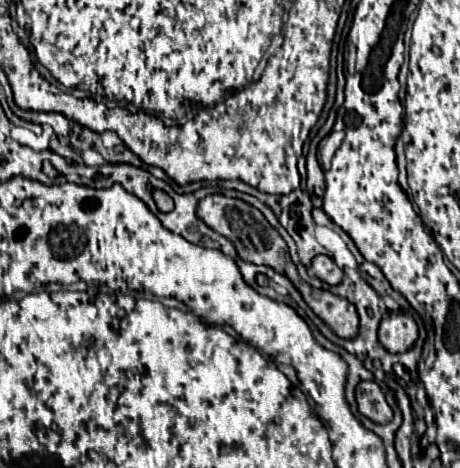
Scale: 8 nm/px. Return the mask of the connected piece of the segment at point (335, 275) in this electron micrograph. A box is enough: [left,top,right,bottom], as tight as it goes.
[312,255,344,285]

